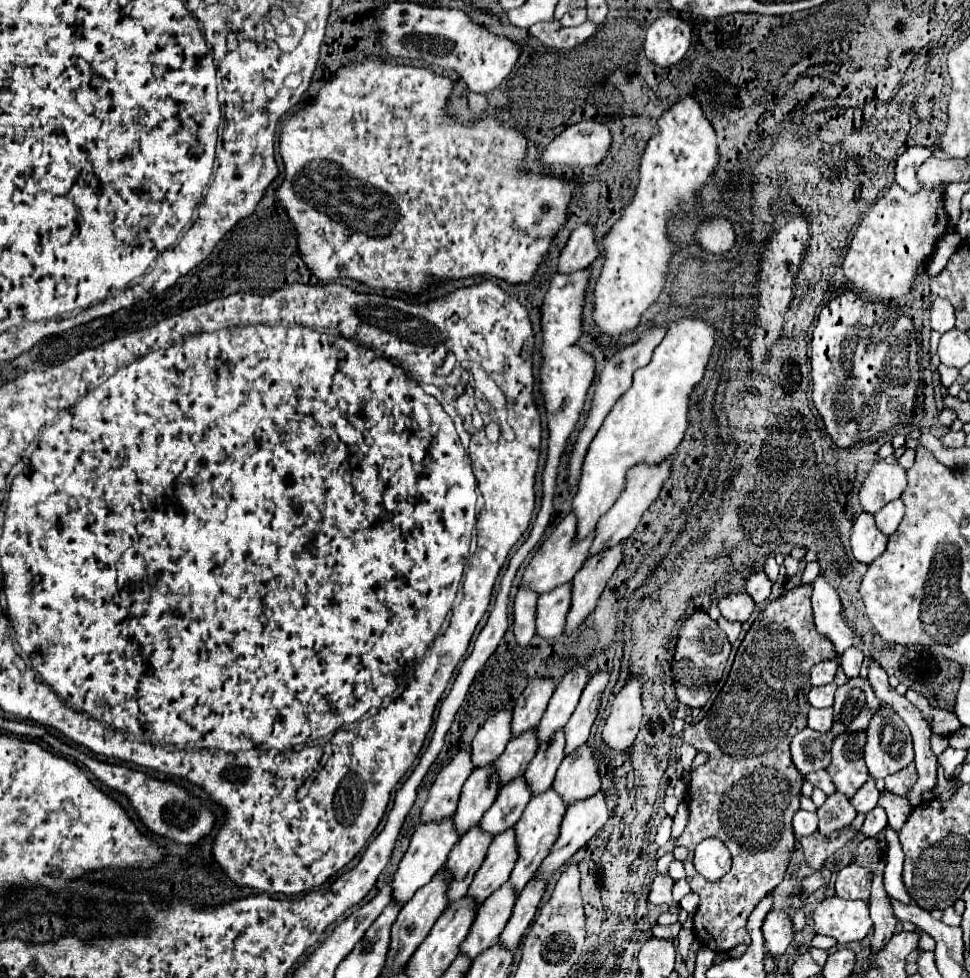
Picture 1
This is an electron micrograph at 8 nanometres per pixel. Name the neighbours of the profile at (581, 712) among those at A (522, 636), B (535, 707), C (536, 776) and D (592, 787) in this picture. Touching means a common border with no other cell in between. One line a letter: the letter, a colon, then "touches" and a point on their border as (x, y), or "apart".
A: apart
B: apart
C: touches (563, 742)
D: touches (576, 750)

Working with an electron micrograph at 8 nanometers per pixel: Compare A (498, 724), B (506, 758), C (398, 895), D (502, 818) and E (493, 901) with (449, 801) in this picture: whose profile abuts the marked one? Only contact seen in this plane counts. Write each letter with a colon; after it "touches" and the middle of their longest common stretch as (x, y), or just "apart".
A: touches (470, 759)
B: apart
C: touches (436, 822)
D: apart
E: apart

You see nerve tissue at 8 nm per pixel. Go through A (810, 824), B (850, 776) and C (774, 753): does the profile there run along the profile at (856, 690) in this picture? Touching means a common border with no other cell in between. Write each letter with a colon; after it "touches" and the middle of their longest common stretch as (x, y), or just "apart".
A: apart
B: touches (849, 732)
C: apart

